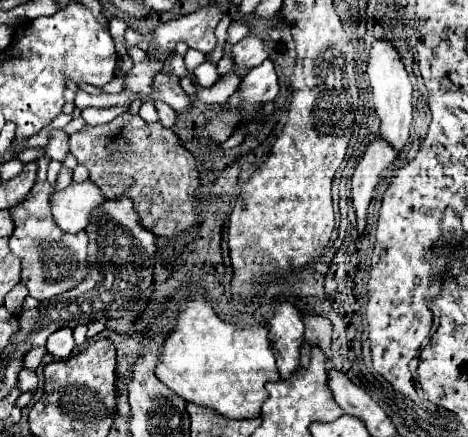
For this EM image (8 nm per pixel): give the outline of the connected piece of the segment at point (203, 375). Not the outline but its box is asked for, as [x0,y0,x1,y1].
[157,297,279,419]

